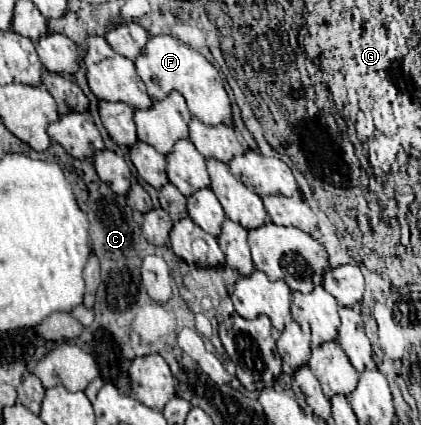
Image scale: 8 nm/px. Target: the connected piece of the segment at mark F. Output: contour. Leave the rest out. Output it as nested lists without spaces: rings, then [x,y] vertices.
[[[153,35],[141,49],[139,57],[135,59],[135,69],[141,81],[147,87],[151,99],[163,99],[171,89],[179,91],[193,117],[203,121],[205,125],[219,125],[231,121],[231,103],[227,91],[223,87],[219,71],[193,47],[181,43],[171,35]]]

